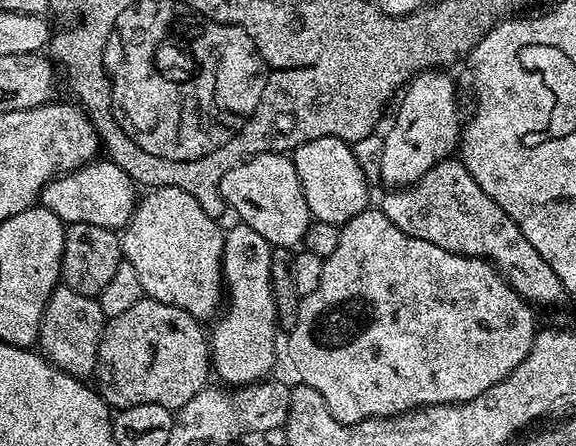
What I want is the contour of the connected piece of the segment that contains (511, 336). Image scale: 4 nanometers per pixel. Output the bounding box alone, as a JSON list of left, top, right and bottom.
[288,206,535,424]

